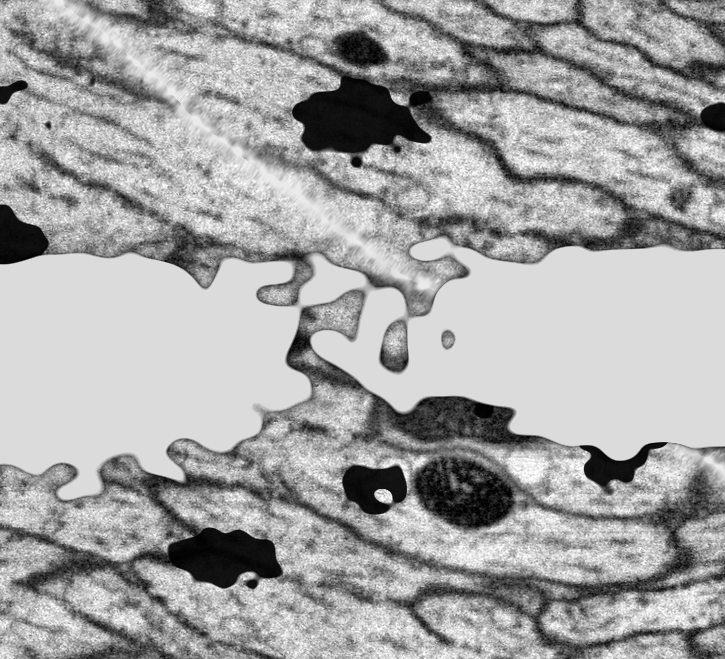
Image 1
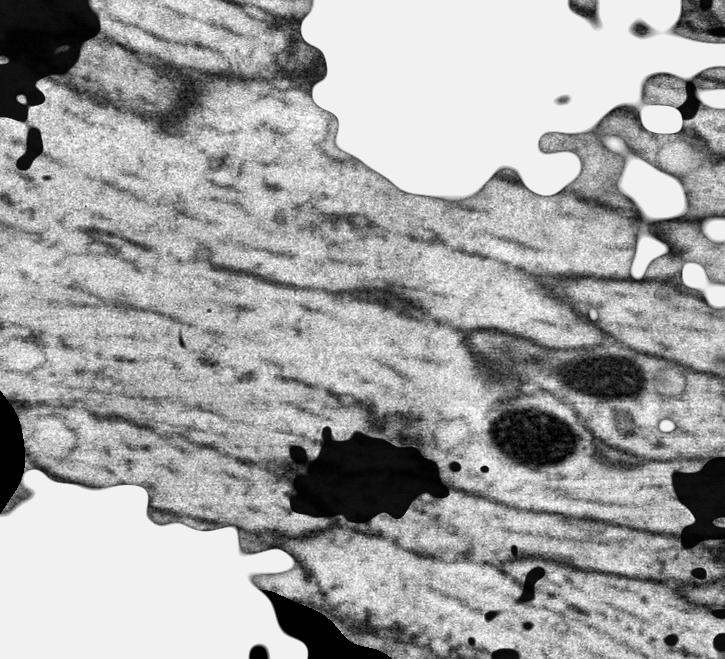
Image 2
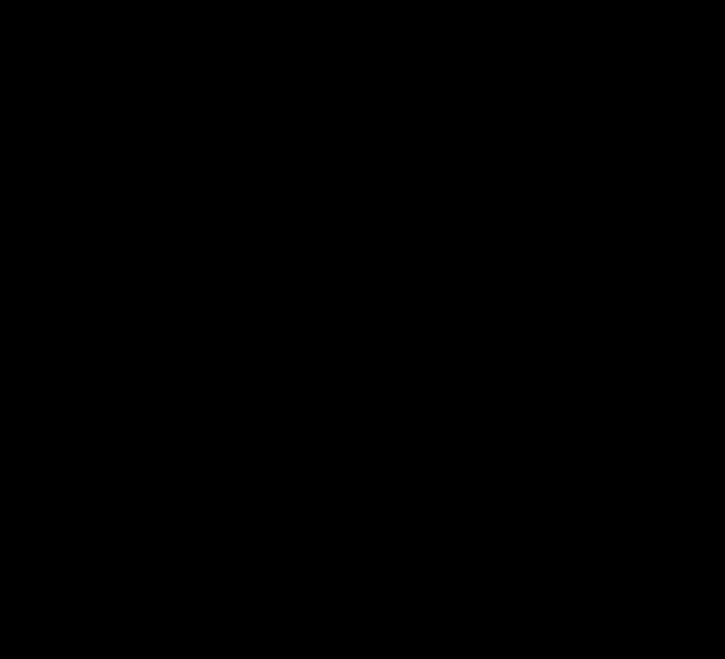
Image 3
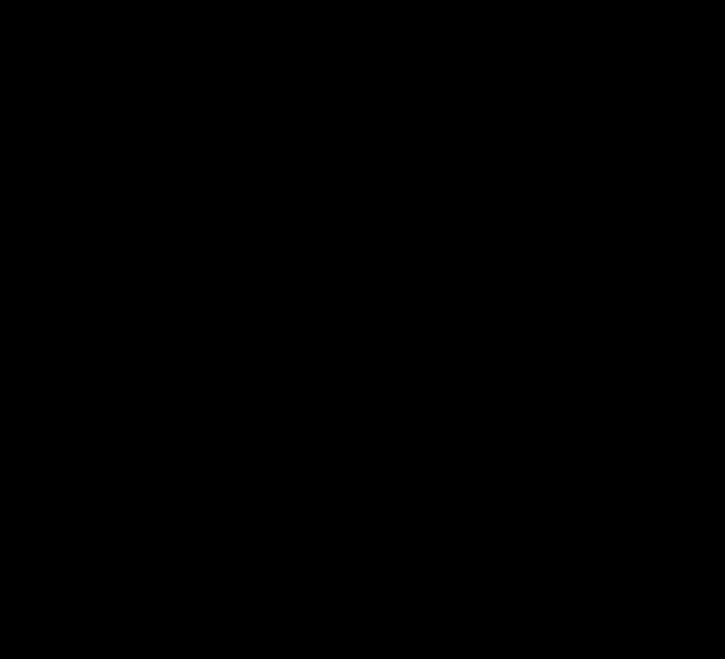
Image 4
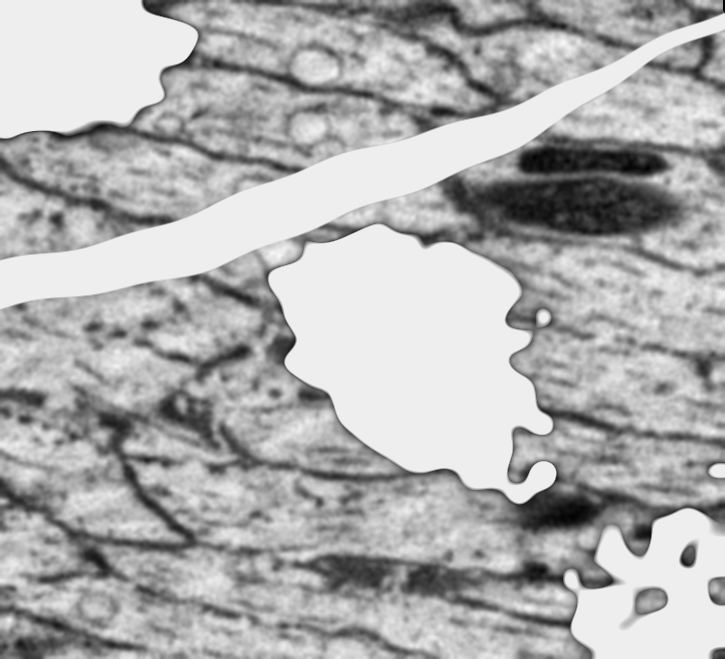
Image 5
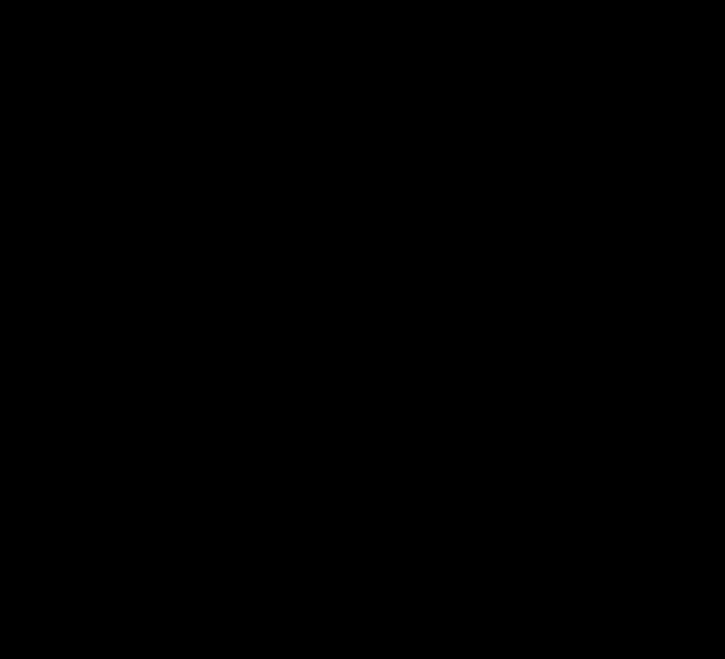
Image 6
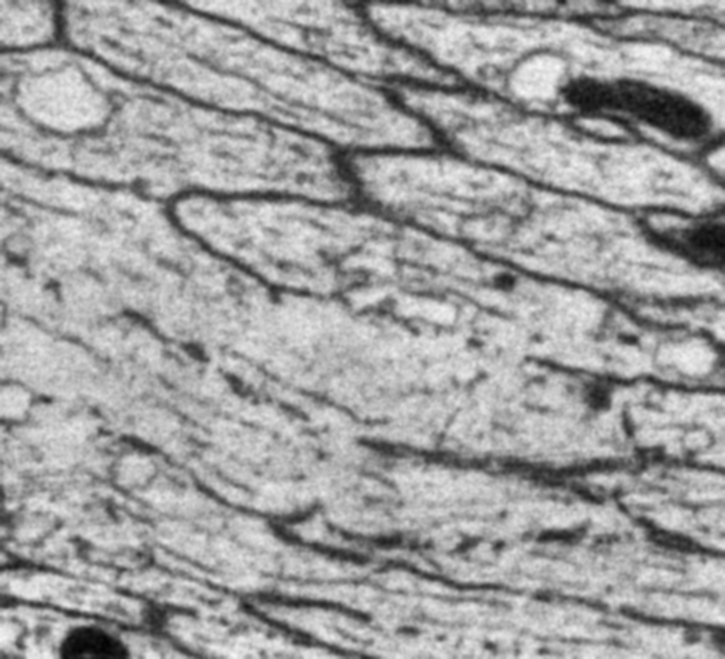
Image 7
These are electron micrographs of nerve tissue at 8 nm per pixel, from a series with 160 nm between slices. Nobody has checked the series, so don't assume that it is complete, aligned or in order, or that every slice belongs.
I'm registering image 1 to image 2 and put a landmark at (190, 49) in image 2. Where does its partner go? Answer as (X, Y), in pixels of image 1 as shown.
(138, 94)

